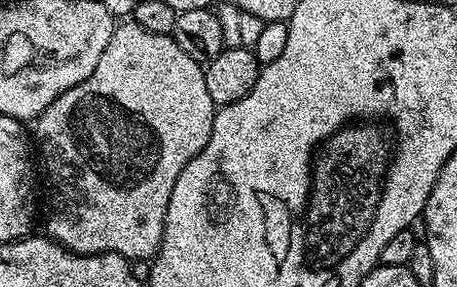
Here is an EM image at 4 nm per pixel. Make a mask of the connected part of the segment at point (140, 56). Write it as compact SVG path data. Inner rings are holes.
M132 19L126 25L118 24L113 30L103 55L99 55L99 63L95 63L95 71L83 79L75 87L68 89L51 102L40 117L36 118L37 141L41 144L39 161L45 164L45 173L49 176L49 189L53 194L49 197L49 230L48 236L72 253L114 253L130 263L148 262L157 256L163 239L163 223L167 219L167 203L171 199L171 190L175 188L175 179L179 179L179 171L207 147L207 139L211 135L215 106L211 94L207 92L207 79L202 62L191 59L183 47L170 34L147 31L139 27Z

